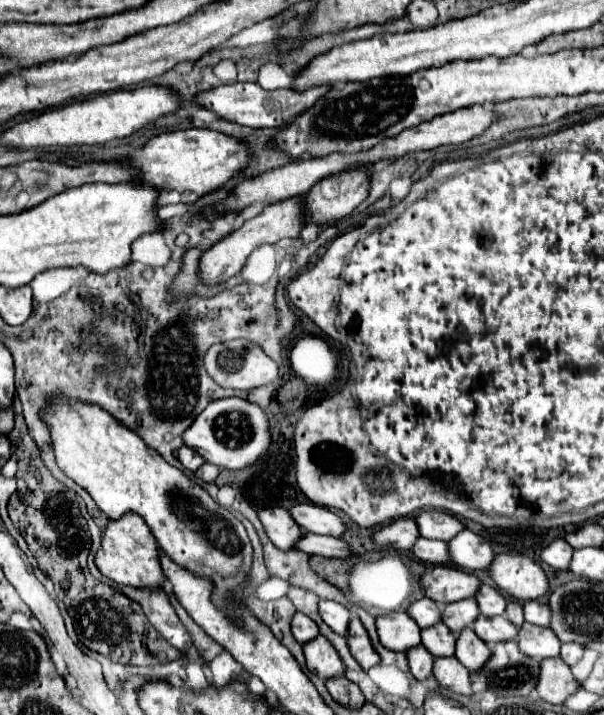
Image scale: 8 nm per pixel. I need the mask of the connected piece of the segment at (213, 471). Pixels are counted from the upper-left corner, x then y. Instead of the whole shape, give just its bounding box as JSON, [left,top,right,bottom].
[196,463,218,483]

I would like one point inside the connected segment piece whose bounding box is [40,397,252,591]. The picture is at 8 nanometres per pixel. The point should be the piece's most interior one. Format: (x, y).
(121, 473)

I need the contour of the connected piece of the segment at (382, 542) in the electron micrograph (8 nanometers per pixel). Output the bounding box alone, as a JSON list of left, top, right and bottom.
[372,519,418,549]

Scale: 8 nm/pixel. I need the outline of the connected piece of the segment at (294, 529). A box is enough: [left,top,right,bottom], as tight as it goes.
[258,507,302,549]

